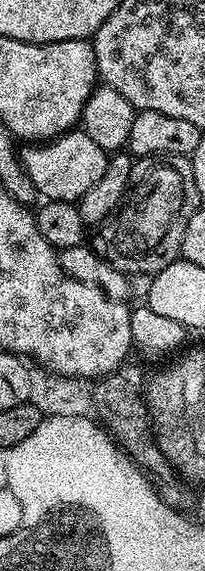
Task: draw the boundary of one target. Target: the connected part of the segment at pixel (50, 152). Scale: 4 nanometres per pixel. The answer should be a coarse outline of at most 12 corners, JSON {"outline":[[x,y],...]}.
{"outline":[[89,134],[24,147],[36,193],[77,202],[109,159]]}

